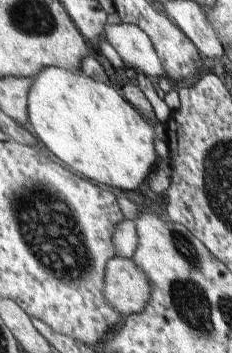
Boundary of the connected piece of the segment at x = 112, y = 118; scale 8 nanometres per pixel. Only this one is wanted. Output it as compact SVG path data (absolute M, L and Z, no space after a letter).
M49 66L43 68L34 78L28 93L28 127L33 128L34 135L54 156L60 157L65 165L74 172L81 173L91 181L107 187L137 189L145 177L151 173L157 153L155 139L166 139L166 129L161 122L151 125L125 97L121 97L113 87L105 82L98 82L82 72L73 72L63 68Z

